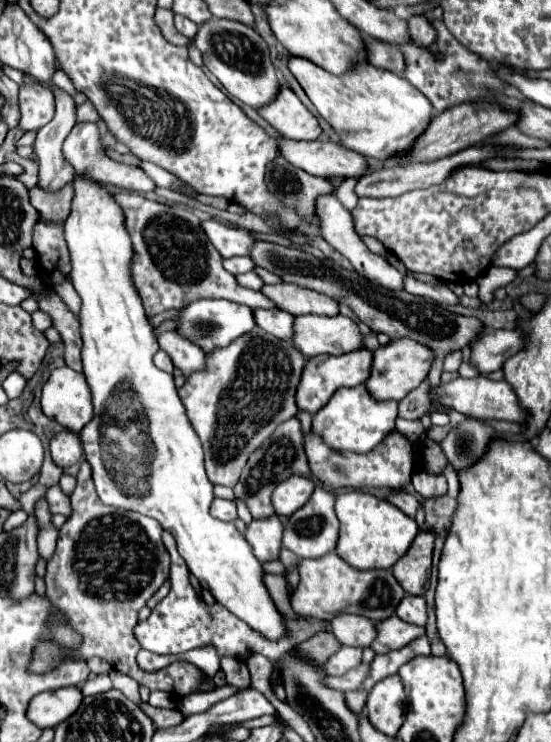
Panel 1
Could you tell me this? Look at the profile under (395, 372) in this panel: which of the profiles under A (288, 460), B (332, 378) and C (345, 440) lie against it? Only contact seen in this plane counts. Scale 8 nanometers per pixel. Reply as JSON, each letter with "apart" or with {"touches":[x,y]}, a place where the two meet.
{"A":"apart","B":{"touches":[370,368]},"C":{"touches":[378,398]}}

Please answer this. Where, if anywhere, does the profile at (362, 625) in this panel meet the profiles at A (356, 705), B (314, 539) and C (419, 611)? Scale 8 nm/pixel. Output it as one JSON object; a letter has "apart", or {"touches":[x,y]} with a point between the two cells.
{"A":"apart","B":"apart","C":"apart"}

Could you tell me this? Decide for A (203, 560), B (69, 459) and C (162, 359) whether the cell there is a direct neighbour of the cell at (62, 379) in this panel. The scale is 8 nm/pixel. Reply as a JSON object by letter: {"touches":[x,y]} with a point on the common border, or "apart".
{"A":{"touches":[91,401]},"B":{"touches":[72,431]},"C":"apart"}

